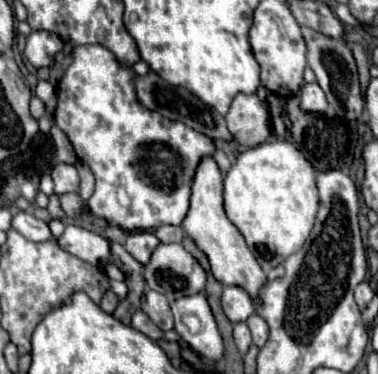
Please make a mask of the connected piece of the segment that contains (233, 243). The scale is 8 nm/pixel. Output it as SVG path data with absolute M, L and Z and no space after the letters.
M205 157L195 173L193 179L193 193L191 193L191 207L183 221L183 231L195 241L195 245L207 255L211 273L221 285L237 285L243 287L255 305L261 305L259 291L267 285L267 275L249 251L243 235L239 229L227 219L223 211L223 177L219 173L217 163L213 157Z

